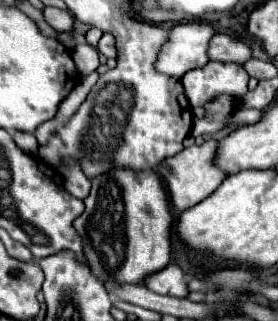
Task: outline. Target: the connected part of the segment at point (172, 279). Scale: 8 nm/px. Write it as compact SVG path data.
M171 262L171 266L167 266L167 270L159 270L159 274L151 274L151 278L147 278L147 286L155 294L177 296L177 298L185 298L187 296L185 274L173 262Z

